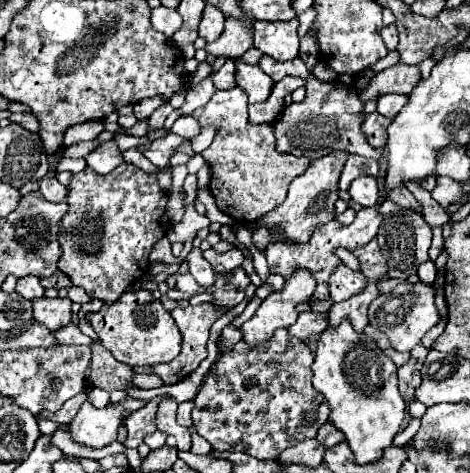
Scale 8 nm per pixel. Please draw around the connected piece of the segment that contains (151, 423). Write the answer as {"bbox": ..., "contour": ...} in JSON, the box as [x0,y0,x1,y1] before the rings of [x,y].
{"bbox":[124,397,161,448],"contour":[[[155,397],[155,399],[151,399],[143,409],[131,413],[131,419],[127,419],[127,423],[125,423],[128,434],[127,443],[124,443],[125,447],[137,448],[143,443],[143,437],[145,437],[147,433],[157,431],[155,415],[157,415],[157,405],[159,405],[159,403],[161,403],[161,399]]]}

